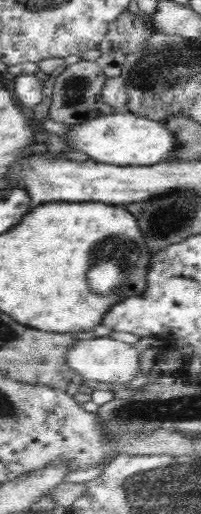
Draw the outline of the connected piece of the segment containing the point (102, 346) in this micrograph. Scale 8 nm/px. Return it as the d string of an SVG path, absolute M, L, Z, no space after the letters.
M109 336L98 337L78 343L74 351L68 355L68 364L84 374L86 379L118 386L142 375L142 351L135 344L128 344Z

